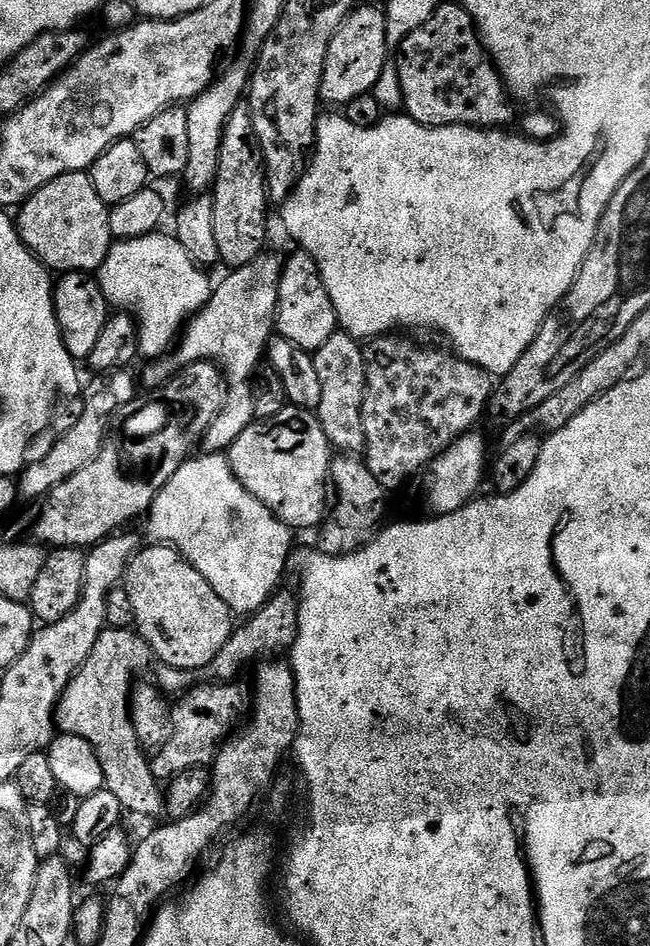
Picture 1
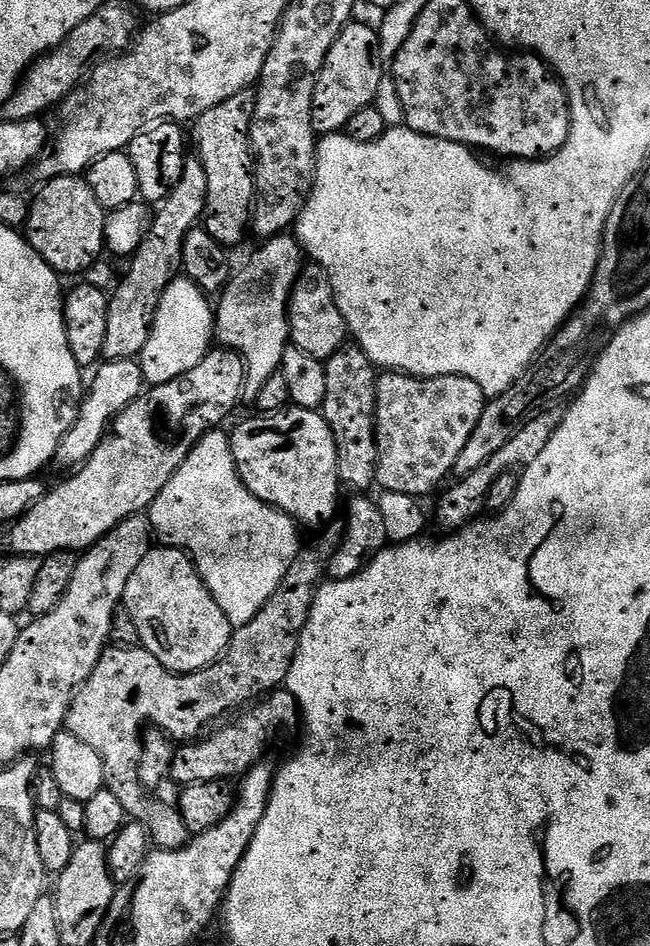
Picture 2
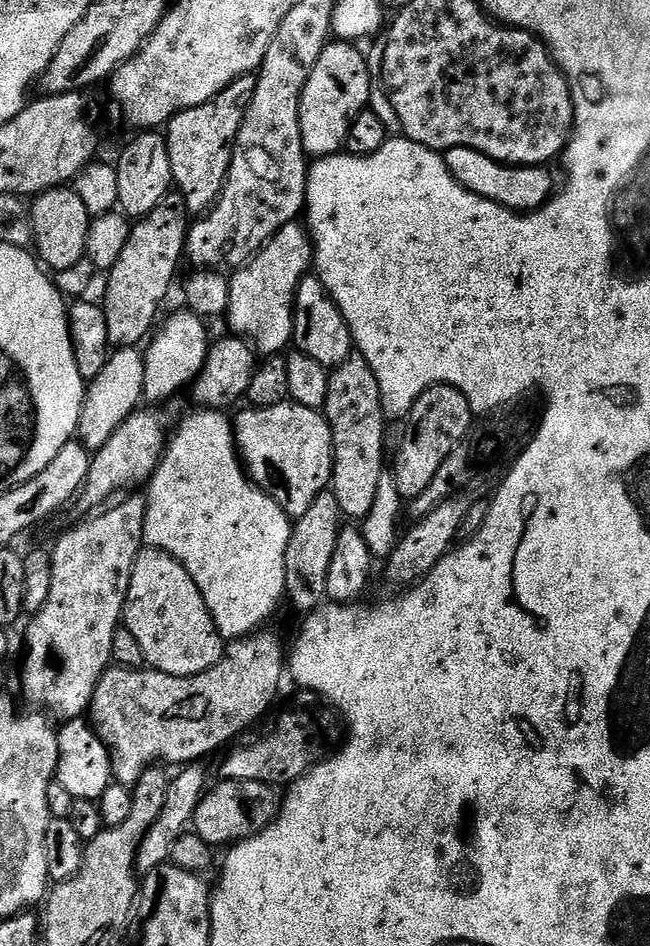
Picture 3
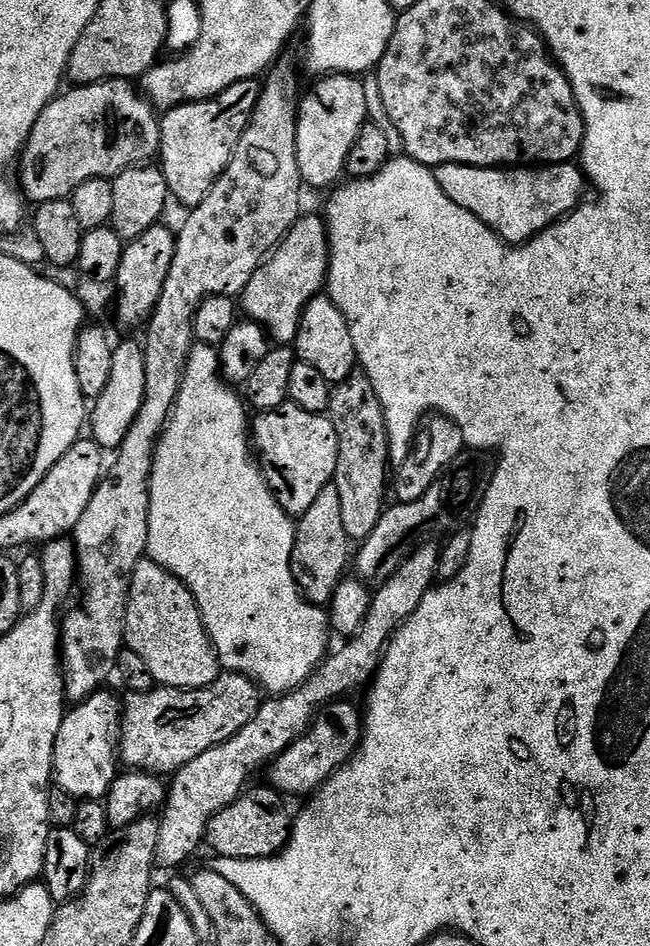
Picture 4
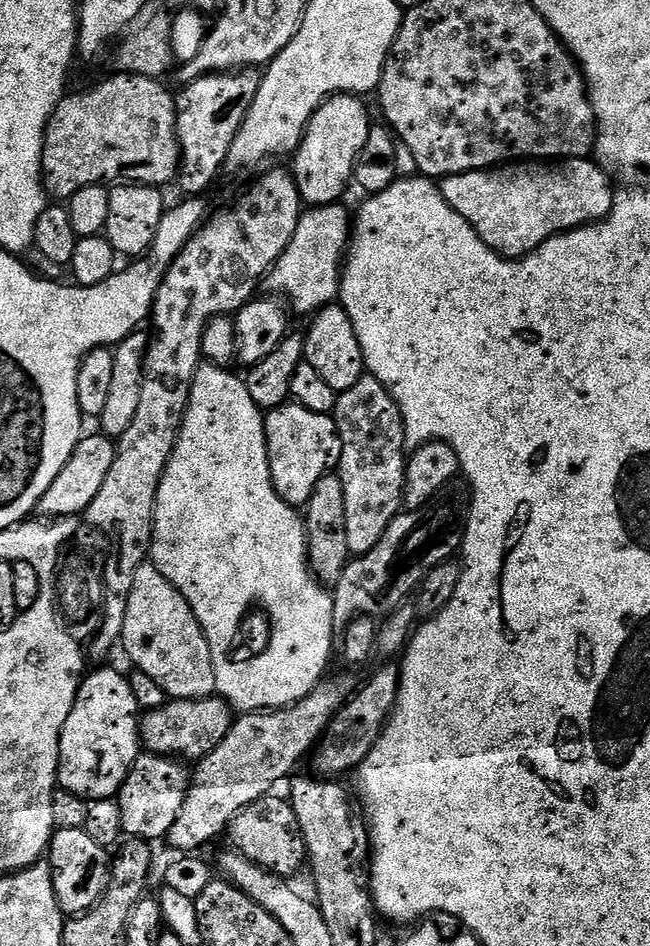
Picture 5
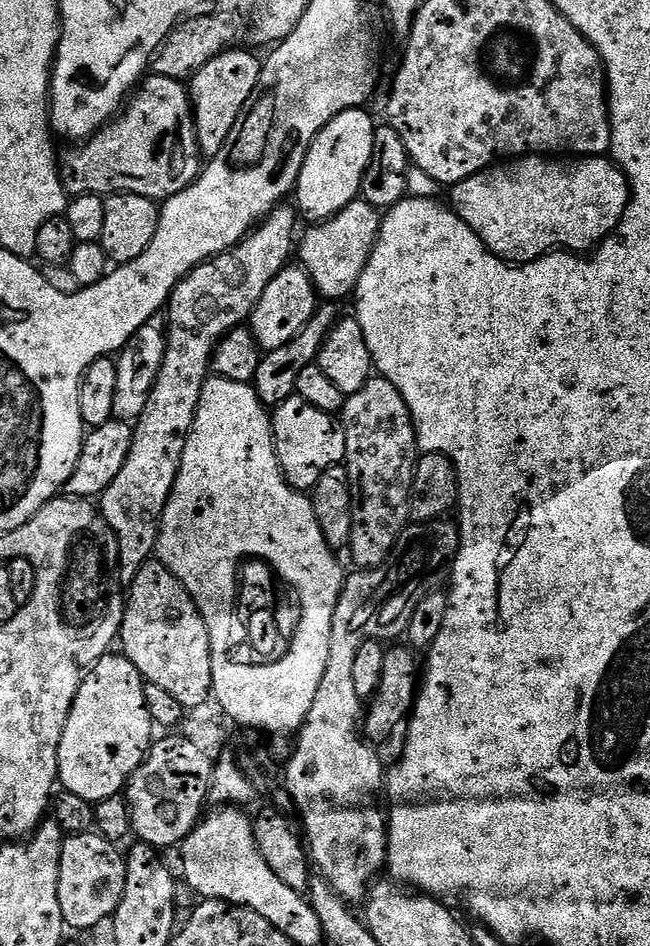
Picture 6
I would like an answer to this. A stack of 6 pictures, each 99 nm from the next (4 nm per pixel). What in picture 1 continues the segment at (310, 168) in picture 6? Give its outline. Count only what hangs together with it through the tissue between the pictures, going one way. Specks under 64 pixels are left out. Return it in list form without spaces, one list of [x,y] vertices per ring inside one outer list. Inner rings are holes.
[[[357,6],[349,12],[348,17],[342,22],[342,26],[336,31],[336,37],[330,42],[330,50],[326,54],[326,66],[322,70],[322,82],[320,83],[320,99],[325,105],[343,106],[354,98],[367,96],[373,91],[383,68],[390,63],[390,47],[387,44],[388,32],[388,16],[385,9],[383,12],[380,8]]]

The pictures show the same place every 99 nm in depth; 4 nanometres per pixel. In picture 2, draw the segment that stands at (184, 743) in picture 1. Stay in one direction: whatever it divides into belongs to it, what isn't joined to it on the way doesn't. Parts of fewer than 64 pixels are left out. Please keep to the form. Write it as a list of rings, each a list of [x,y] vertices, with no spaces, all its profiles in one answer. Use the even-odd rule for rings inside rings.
[[[286,690],[267,693],[259,703],[249,707],[244,714],[244,721],[241,722],[240,728],[236,724],[225,723],[220,726],[225,728],[217,727],[211,734],[177,747],[176,757],[172,763],[171,783],[187,786],[215,780],[232,782],[242,778],[254,765],[265,759],[264,751],[267,750],[268,743],[279,734],[280,728],[292,728],[295,724],[297,727],[302,720],[294,694]]]

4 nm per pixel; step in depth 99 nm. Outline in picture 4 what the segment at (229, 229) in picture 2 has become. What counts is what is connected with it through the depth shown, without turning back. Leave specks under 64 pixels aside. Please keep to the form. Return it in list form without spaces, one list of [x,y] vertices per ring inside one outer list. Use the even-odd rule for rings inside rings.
[[[259,79],[234,82],[234,86],[211,100],[197,100],[195,104],[183,104],[163,113],[158,160],[175,203],[177,200],[185,204],[185,209],[191,210],[204,201],[206,194],[210,194],[214,182],[218,182],[232,161],[232,153],[252,120],[261,87]]]

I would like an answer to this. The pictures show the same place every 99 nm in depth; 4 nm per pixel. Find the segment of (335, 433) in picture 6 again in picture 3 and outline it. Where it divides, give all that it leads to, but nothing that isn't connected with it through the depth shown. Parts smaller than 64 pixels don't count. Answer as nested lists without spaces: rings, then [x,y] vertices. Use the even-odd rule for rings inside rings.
[[[291,402],[269,408],[248,406],[245,409],[245,412],[234,416],[234,435],[238,456],[248,479],[267,494],[289,518],[306,514],[306,510],[314,506],[314,498],[325,492],[332,482],[332,435],[323,411]]]

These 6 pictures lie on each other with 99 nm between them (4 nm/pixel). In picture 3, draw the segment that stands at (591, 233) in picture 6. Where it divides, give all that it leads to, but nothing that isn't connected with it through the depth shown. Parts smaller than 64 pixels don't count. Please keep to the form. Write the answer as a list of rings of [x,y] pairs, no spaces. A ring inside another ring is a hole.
[[[451,148],[443,153],[442,159],[448,168],[448,173],[467,192],[491,201],[503,209],[516,214],[531,214],[537,208],[544,207],[554,195],[552,176],[544,166],[522,168],[497,164],[488,156],[475,152],[473,148]]]

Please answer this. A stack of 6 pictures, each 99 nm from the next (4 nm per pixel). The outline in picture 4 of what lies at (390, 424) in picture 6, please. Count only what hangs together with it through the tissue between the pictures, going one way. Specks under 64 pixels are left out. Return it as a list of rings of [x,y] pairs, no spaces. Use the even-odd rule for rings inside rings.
[[[357,370],[333,387],[326,415],[338,434],[340,453],[334,483],[342,501],[342,526],[346,526],[349,541],[363,542],[378,526],[386,507],[384,495],[390,492],[390,434],[386,430],[384,402],[374,394],[370,378]]]

